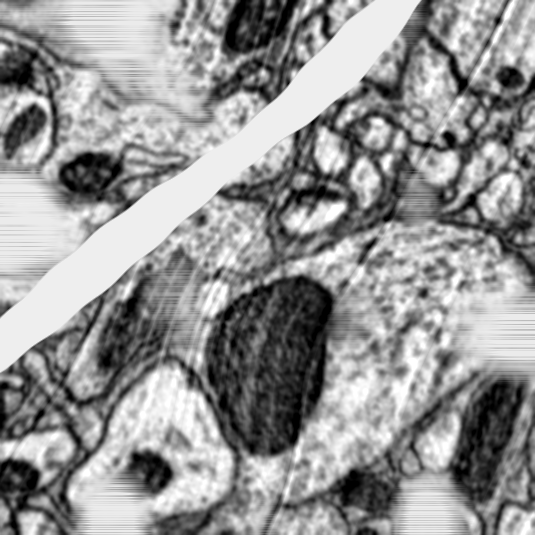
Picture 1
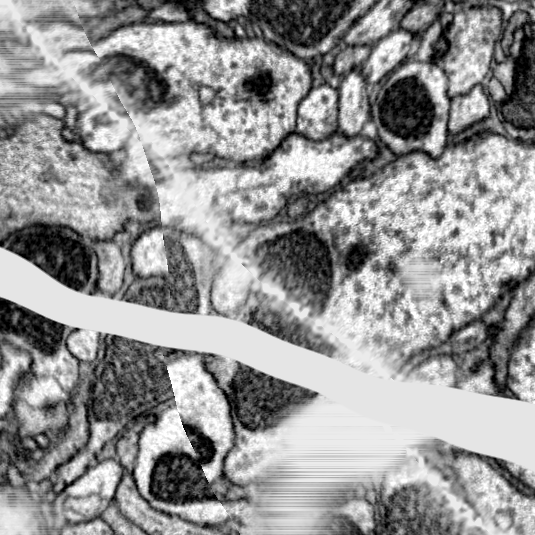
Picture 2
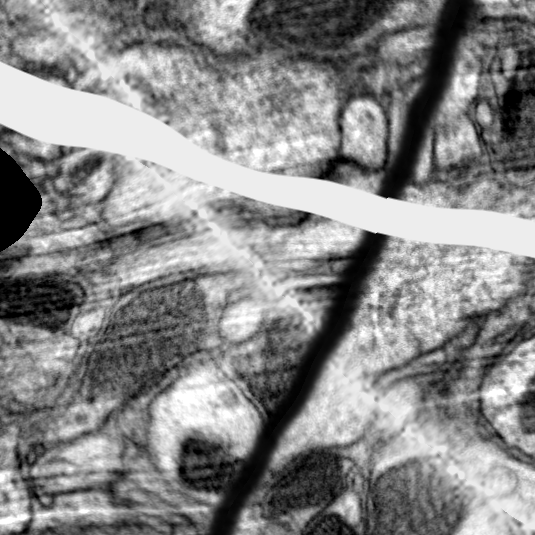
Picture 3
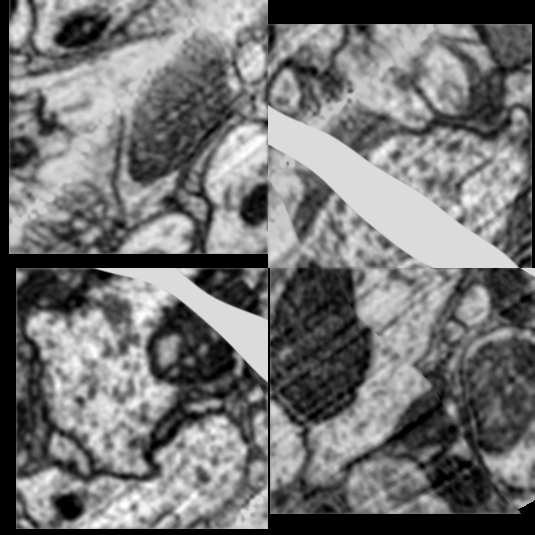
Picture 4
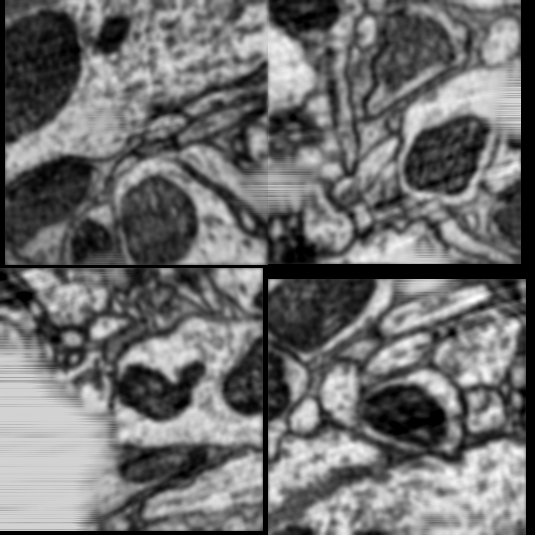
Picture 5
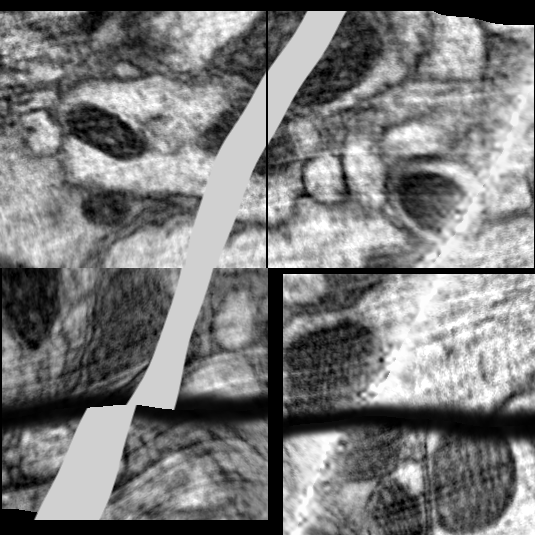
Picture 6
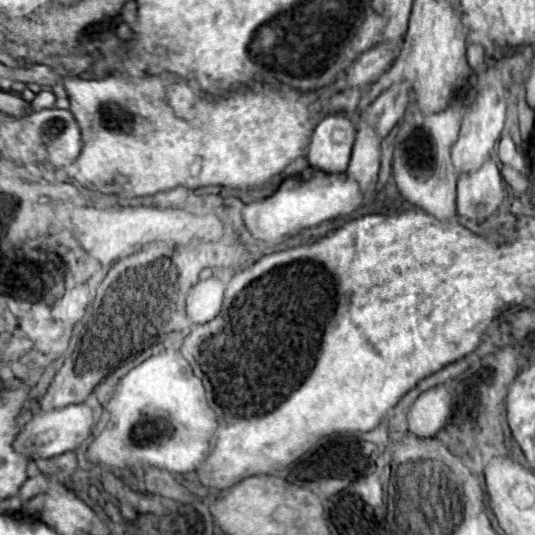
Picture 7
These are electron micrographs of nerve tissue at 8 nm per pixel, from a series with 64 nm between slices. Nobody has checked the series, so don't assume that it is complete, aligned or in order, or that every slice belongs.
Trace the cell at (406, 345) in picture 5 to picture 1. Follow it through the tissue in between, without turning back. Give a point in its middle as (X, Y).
(374, 136)

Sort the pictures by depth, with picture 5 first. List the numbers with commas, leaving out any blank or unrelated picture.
5, 6, 2, 3, 7, 4, 1

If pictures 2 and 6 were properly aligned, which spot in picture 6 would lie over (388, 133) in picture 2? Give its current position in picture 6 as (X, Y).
(416, 225)

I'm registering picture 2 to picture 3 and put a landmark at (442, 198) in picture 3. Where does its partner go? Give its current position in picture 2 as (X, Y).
(458, 170)

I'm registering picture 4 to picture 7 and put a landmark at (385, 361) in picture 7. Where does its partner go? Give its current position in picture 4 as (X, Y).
(418, 285)

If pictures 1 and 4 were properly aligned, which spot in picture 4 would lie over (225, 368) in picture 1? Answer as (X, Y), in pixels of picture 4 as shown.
(280, 375)

